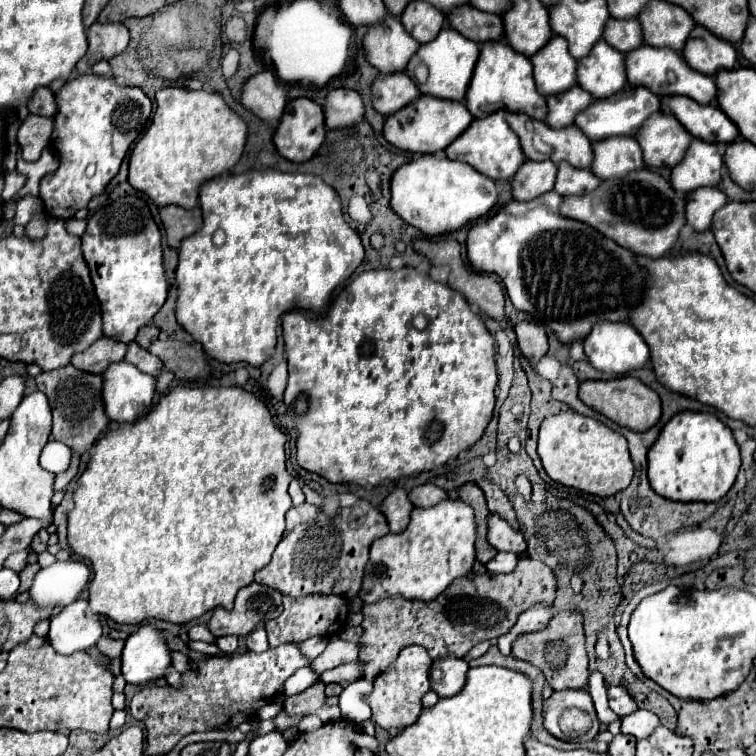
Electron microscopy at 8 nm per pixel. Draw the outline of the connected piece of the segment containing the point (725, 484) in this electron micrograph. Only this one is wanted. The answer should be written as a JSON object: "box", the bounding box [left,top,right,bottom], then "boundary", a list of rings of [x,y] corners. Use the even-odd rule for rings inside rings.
{"box":[647,412,741,502],"boundary":[[[679,412],[661,430],[647,452],[651,488],[669,500],[717,502],[733,486],[741,458],[731,428],[707,412]]]}

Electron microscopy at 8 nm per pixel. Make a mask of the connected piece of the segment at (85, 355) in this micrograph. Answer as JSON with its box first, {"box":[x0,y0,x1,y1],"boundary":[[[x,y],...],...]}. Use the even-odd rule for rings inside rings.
{"box":[71,336,127,374],"boundary":[[[103,336],[95,344],[91,344],[85,352],[75,354],[71,358],[71,364],[79,370],[101,374],[107,370],[109,364],[121,362],[125,358],[125,352],[127,352],[127,344],[121,344]]]}

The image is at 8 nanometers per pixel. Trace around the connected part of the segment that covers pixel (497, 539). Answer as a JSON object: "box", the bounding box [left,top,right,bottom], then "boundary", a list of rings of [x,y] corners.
{"box":[487,512,527,554],"boundary":[[[489,512],[489,516],[487,516],[487,526],[489,526],[487,540],[489,540],[489,544],[491,544],[495,550],[515,552],[515,554],[525,552],[527,544],[525,544],[523,532],[511,528],[511,526],[507,524],[507,520],[503,520],[499,514]]]}

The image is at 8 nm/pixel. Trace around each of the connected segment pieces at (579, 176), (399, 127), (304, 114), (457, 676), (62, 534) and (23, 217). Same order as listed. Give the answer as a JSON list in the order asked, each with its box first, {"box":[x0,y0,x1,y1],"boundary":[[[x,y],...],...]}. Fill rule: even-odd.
[{"box":[555,164,599,196],"boundary":[[[559,164],[559,172],[557,172],[557,182],[555,182],[555,192],[559,192],[561,196],[569,196],[569,194],[585,194],[585,192],[593,192],[599,186],[599,178],[589,170],[589,168],[571,168],[571,164]]]},{"box":[383,96,473,154],"boundary":[[[419,96],[415,104],[407,104],[407,108],[401,108],[401,112],[393,112],[385,118],[383,136],[393,146],[415,152],[415,154],[435,154],[445,150],[457,136],[461,136],[467,128],[467,124],[473,122],[471,112],[463,102],[453,100],[439,100],[435,96]]]},{"box":[273,98,325,162],"boundary":[[[297,98],[287,102],[287,112],[273,132],[277,152],[291,162],[309,160],[325,140],[323,108],[309,100]]]},{"box":[429,656,469,698],"boundary":[[[457,656],[435,658],[433,664],[431,664],[431,672],[429,672],[431,688],[441,698],[455,696],[465,686],[467,670],[469,670],[469,666],[463,658],[457,658]]]},{"box":[55,494,71,548],"boundary":[[[65,494],[63,502],[57,506],[55,510],[55,524],[57,524],[57,536],[59,536],[59,546],[65,548],[67,546],[67,512],[69,512],[69,504],[71,504],[71,498],[69,494]]]},{"box":[13,196,45,226],"boundary":[[[25,196],[17,202],[17,212],[15,212],[15,218],[13,218],[13,224],[21,224],[25,226],[29,222],[31,216],[35,214],[41,214],[45,208],[43,208],[43,202],[41,198],[35,198],[35,196]]]}]

